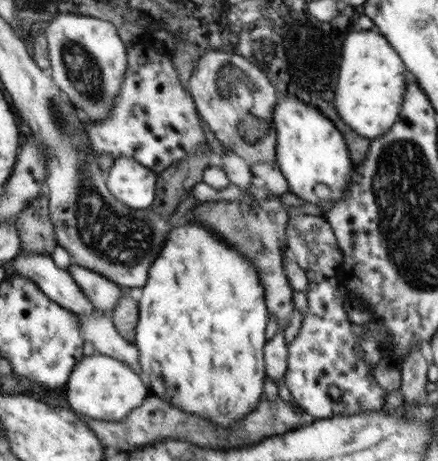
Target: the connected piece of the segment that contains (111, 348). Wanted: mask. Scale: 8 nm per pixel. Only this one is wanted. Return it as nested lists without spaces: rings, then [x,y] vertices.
[[[79,314],[77,316],[82,338],[93,345],[95,353],[108,355],[126,363],[135,373],[144,376],[136,344],[120,336],[109,314]]]

